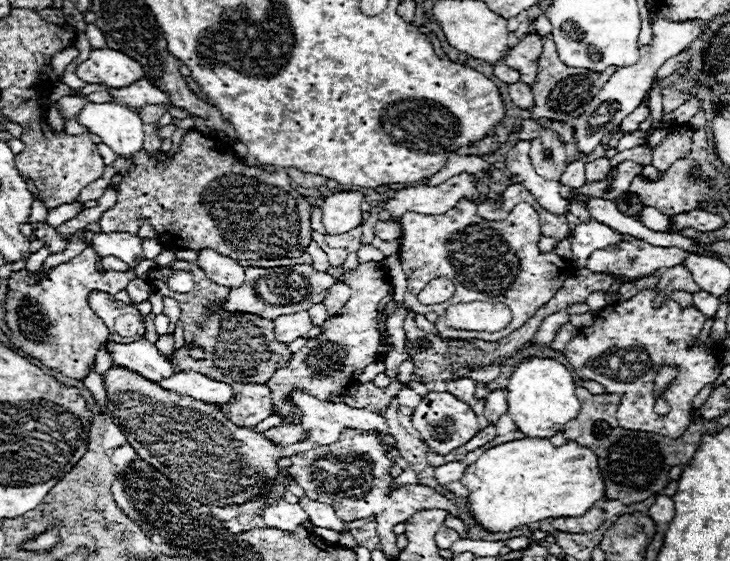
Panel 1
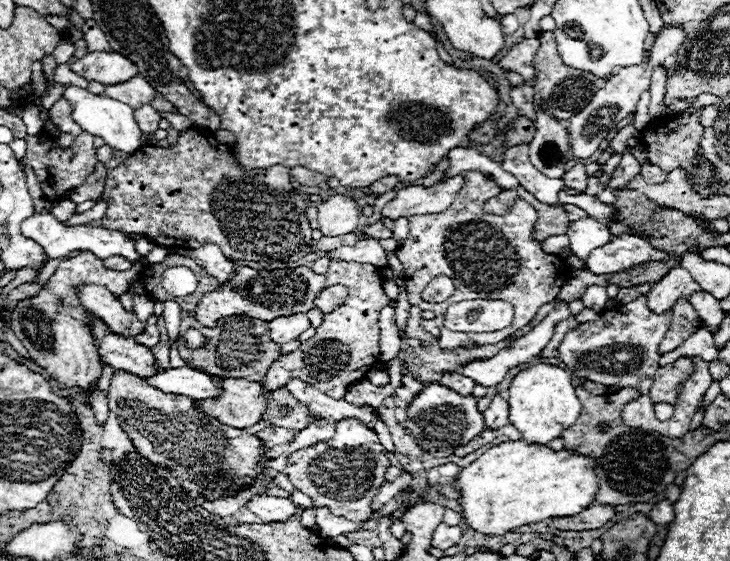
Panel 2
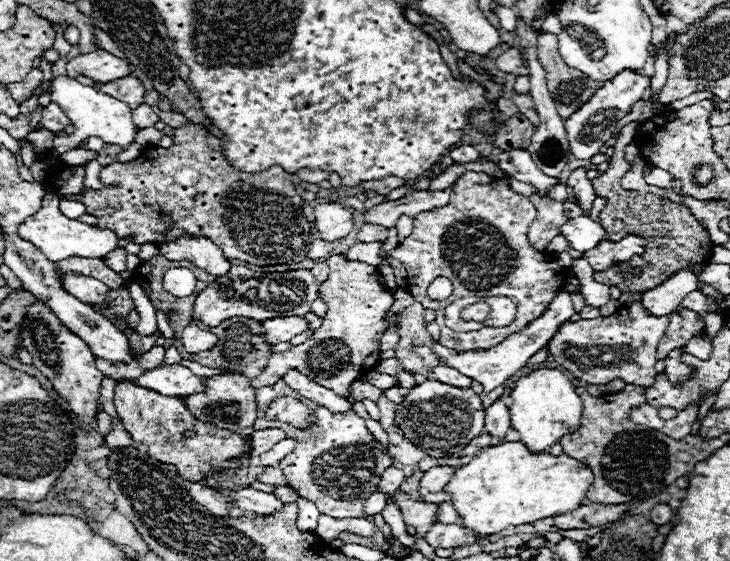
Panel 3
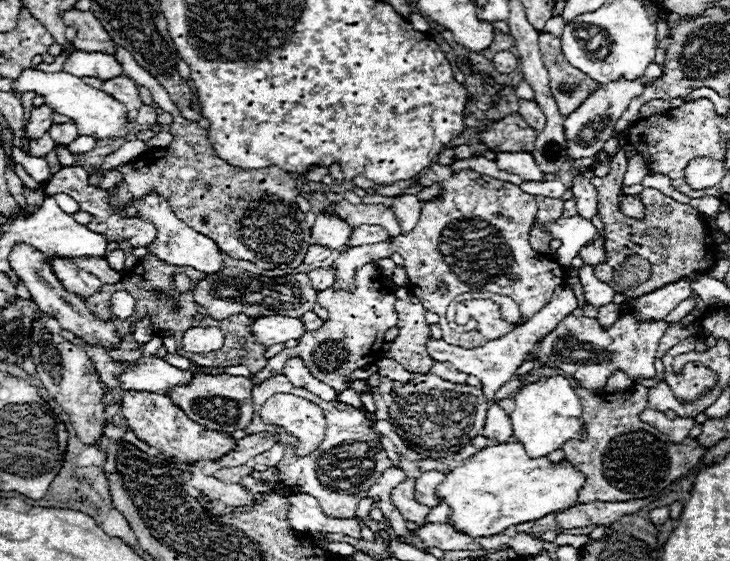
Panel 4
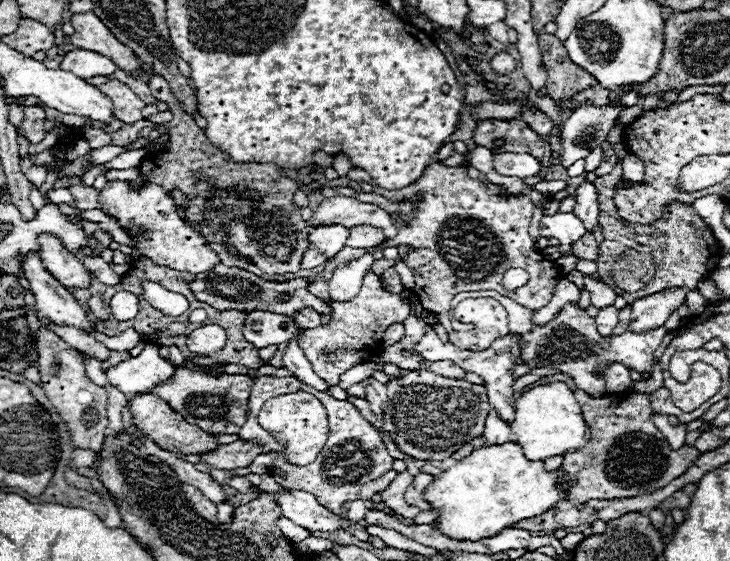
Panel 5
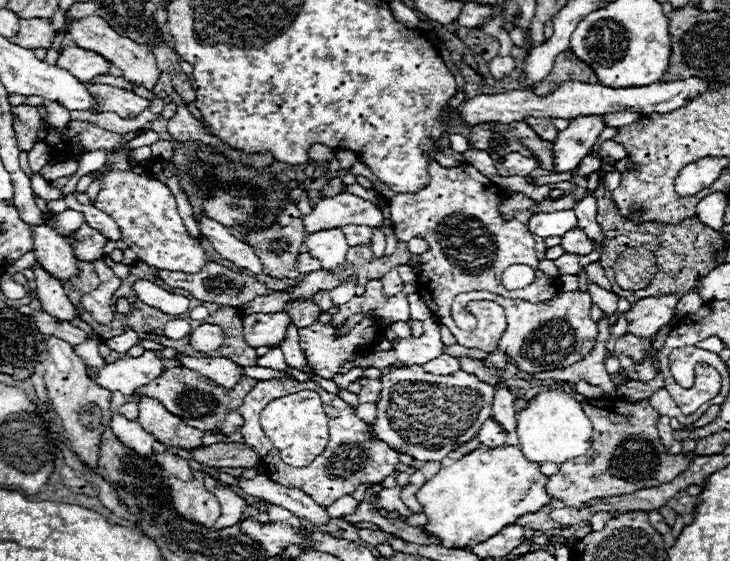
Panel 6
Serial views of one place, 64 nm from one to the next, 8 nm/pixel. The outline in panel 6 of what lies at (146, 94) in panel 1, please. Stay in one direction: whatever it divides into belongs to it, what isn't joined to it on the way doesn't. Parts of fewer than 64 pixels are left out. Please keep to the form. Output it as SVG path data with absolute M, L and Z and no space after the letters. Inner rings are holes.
M88 82L86 88L98 102L94 112L116 112L118 116L130 120L130 118L136 118L142 110L146 110L150 106L150 100L140 98L128 90L108 86L108 84L90 84Z

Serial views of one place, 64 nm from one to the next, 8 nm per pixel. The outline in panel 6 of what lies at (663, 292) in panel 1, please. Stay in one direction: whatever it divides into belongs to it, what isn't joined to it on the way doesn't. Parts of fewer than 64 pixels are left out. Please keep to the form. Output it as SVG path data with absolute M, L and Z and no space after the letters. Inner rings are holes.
M668 294L668 296L650 296L638 300L628 312L624 312L628 328L624 334L632 334L640 340L654 336L676 312L680 296Z

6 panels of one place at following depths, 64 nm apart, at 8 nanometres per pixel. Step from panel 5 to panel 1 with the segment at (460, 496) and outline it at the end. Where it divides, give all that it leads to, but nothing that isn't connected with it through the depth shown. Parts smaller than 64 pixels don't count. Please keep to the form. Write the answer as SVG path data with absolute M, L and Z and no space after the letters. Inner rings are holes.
M530 438L498 444L470 464L460 482L468 488L468 512L484 530L494 534L546 518L582 516L598 500L604 500L596 454L582 450L574 442L560 448L554 448L550 440Z

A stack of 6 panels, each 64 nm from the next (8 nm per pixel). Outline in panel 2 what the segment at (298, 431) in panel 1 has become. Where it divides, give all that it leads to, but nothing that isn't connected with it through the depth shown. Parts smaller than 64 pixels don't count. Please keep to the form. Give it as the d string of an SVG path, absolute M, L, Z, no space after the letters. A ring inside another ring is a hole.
M272 426L272 428L264 428L264 430L256 432L256 436L262 440L264 448L268 450L268 448L280 444L280 442L290 442L296 436L296 432L286 430L286 428L280 428L280 426Z

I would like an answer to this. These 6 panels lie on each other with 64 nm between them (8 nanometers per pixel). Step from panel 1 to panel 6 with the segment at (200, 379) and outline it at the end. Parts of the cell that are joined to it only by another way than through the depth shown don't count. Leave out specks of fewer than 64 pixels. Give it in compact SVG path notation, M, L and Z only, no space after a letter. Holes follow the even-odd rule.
M146 350L138 358L124 356L112 364L100 366L92 380L110 392L122 392L124 396L130 396L136 388L152 382L152 378L158 378L162 370L164 366L156 352Z

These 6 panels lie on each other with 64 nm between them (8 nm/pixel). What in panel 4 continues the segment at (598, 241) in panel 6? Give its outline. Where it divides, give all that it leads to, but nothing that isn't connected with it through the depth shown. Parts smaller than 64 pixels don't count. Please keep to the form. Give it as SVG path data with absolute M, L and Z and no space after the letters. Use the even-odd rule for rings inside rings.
M578 174L572 180L572 192L574 192L578 214L586 220L592 220L598 214L598 194L592 182Z

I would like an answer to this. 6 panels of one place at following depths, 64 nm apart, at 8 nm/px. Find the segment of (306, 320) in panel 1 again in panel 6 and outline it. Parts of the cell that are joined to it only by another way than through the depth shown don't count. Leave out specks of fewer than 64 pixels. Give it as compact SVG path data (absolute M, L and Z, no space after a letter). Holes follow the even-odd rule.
M286 312L250 314L242 318L242 336L252 346L278 346L284 340L290 316Z

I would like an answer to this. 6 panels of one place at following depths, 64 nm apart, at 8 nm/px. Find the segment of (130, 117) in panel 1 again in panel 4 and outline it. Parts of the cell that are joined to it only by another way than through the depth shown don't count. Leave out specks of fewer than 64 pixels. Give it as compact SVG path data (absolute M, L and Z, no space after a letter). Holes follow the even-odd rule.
M36 66L26 68L16 80L12 80L12 90L14 92L34 92L36 96L42 96L44 102L60 112L76 120L78 126L78 136L98 136L98 138L120 138L126 136L126 108L110 98L106 92L92 88L84 84L80 78L68 72L42 72Z

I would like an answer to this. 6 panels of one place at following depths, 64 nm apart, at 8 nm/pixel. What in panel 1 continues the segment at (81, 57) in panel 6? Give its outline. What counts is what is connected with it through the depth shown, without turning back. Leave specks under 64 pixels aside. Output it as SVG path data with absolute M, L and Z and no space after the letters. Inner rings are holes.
M110 48L92 50L88 60L76 66L76 74L88 84L106 84L108 88L128 86L144 76L136 60Z

